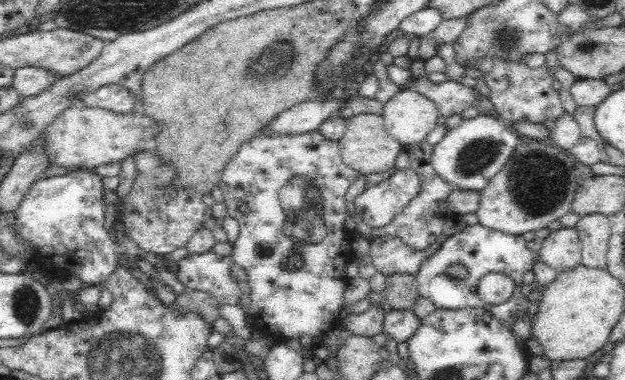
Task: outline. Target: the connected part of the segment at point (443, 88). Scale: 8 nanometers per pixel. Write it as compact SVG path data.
M411 76L410 87L415 92L432 100L438 108L439 114L451 116L461 114L463 110L473 106L475 94L471 87L458 82L431 82L426 77Z

